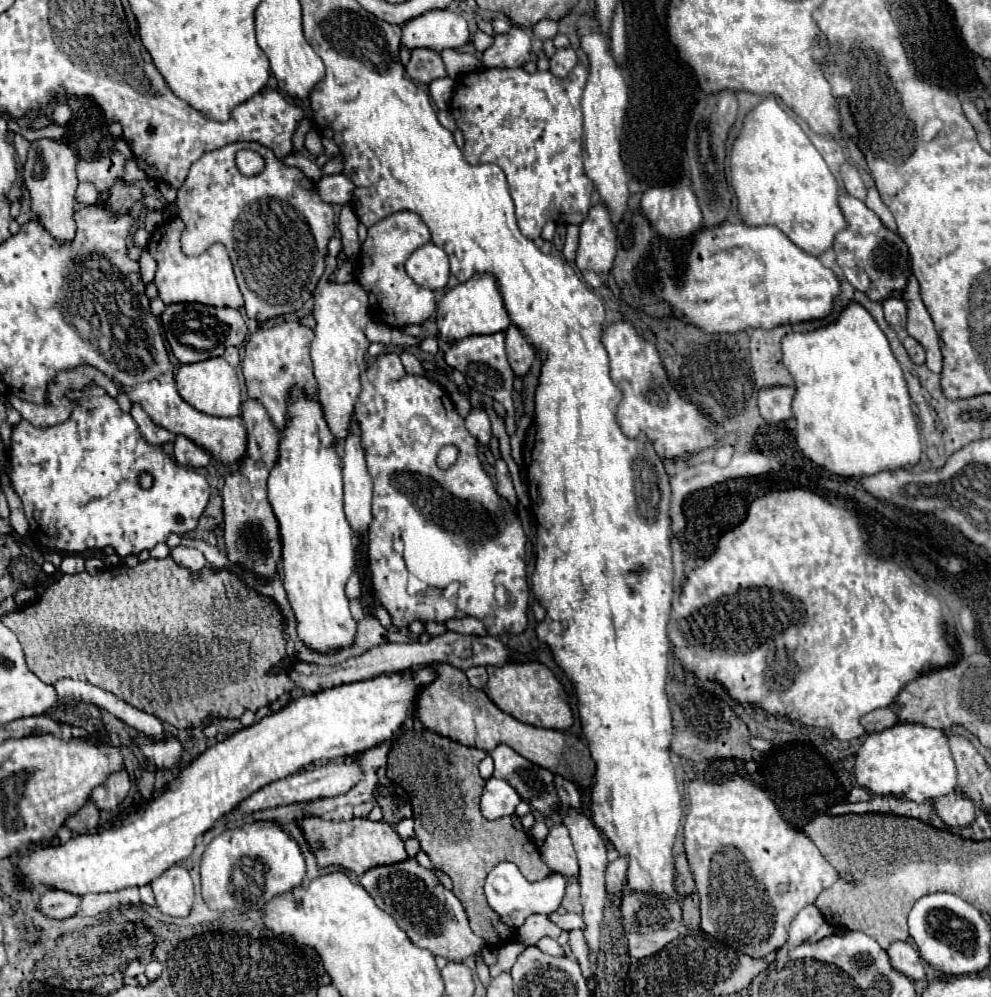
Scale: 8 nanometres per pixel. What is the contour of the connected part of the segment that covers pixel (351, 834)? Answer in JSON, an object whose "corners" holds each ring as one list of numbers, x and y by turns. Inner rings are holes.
{"corners":[[303,817,303,819,297,819,297,823,319,867,337,865,355,875,363,875,367,869,375,865,391,865,391,863,399,863,407,859,401,837,385,821,369,821,369,819,357,817,345,823,335,823,335,821,327,821,321,817]]}

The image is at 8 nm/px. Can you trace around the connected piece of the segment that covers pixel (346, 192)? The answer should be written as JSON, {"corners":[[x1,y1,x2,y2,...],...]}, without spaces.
{"corners":[[341,173,339,175,325,175,317,183,317,191,319,191,319,197,325,203,331,203,331,205,347,205,353,199,355,185,351,183,349,177,341,175]]}

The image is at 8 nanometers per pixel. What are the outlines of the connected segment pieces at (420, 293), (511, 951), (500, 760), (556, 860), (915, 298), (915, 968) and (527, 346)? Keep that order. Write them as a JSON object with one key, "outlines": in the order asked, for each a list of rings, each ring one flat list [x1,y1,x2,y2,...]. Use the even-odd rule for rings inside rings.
{"outlines":[[[399,211,387,219,375,223,363,243,363,265,357,275,357,281,369,295,371,301,371,319,385,323,389,327,405,327,413,323,423,323,435,311,433,291,417,285,405,273,405,259,417,247,431,241,431,233,423,219,411,211]],[[511,941,499,948,499,957,497,963,489,968,492,977,503,971,503,966,513,966,517,957,525,949,526,945,517,943,518,941]],[[499,745,495,751,491,751,491,757,495,761,495,777,513,785,523,801,543,815,555,811,559,797,553,787,551,771,527,761,507,745]],[[553,825,549,829,549,835,541,847,541,859,547,867,565,877,575,877,579,873,577,855,565,825]],[[909,275,907,285,903,289,903,301,907,305,907,333,923,345,923,349,927,351,927,357,931,361,941,361,939,335,935,333,933,321,927,313,927,307,923,305,921,293,919,293,919,283,913,275]],[[895,941,891,947,889,947,889,959,891,959,891,965,903,973,905,977,909,977,911,981,917,981,917,979,925,979,925,965,923,965,923,959,919,957,917,949,909,943,909,941]],[[509,325,509,329,505,331,505,345,511,369,515,371,515,375,525,375,535,359,535,347,527,341,517,325]]]}

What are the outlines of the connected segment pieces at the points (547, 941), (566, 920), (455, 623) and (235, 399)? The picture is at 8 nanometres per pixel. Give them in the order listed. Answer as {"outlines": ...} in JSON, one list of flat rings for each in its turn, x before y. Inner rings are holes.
{"outlines":[[[543,937,536,946,539,947,543,953,549,953,549,955,563,955,563,949,559,949,557,941,551,939,551,937]],[[557,911,549,915,549,919,559,927,559,929,583,929,583,919,581,915,575,915,575,913,565,913,565,915,559,915]],[[461,617,461,619,449,619,447,623,449,631,461,633,461,635,483,635,485,633,485,625,475,619,475,617]],[[223,357,207,359,201,363,181,365,177,377,177,391,191,407,195,407,201,413,213,415,213,417,239,417,241,415,241,389,235,367,231,367]]]}

